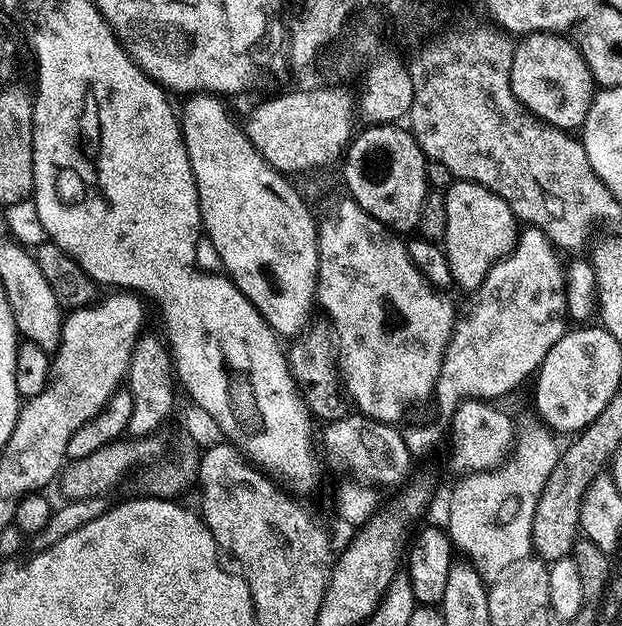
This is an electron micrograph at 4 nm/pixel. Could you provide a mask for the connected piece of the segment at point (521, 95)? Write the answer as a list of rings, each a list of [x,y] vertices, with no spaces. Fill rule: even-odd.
[[[535,31],[520,40],[513,48],[511,61],[511,89],[515,97],[534,118],[549,123],[560,131],[576,132],[584,125],[588,110],[591,109],[595,84],[587,61],[581,50],[564,35],[552,35],[549,31]]]

